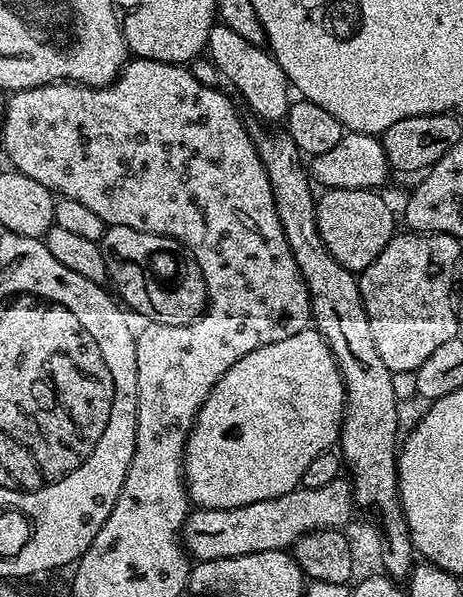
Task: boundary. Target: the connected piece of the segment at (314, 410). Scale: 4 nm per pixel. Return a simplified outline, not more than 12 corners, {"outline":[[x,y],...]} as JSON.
{"outline":[[308,327],[240,359],[184,454],[189,500],[302,484],[346,388]]}

